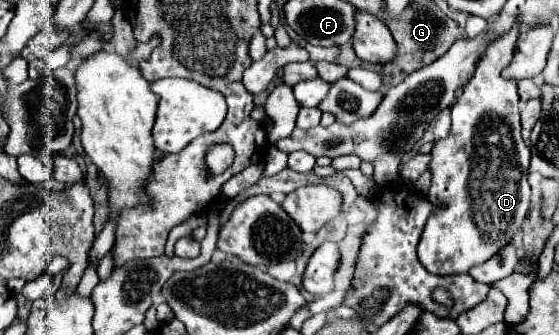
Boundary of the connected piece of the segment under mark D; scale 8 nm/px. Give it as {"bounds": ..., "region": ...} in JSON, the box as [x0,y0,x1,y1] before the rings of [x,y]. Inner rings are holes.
{"bounds":[418,22,530,276],"region":[[[516,22],[506,34],[498,36],[486,46],[484,56],[476,62],[472,78],[464,86],[464,94],[452,106],[450,134],[444,140],[438,140],[430,152],[432,160],[428,164],[428,170],[432,174],[432,186],[428,192],[428,200],[436,208],[432,208],[430,218],[424,226],[418,244],[418,258],[432,274],[446,276],[468,273],[472,266],[490,260],[514,240],[516,230],[522,226],[528,214],[530,150],[520,136],[520,98],[516,92],[516,80],[502,76],[502,70],[512,62],[518,34],[520,32]]]}

